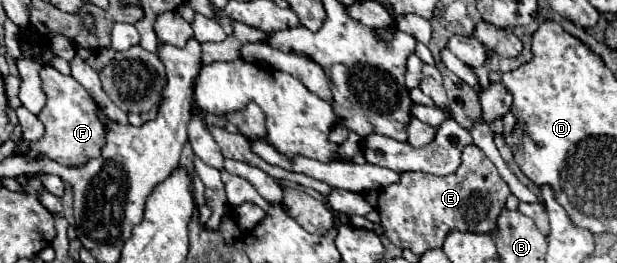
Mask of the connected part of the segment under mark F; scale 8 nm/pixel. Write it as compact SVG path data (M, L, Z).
M42 66L40 78L42 78L42 90L46 94L46 106L42 108L38 118L46 126L46 132L44 132L44 138L38 142L24 140L18 152L28 158L46 154L50 160L68 168L74 168L74 166L78 168L78 166L84 166L88 160L98 158L106 144L106 126L98 118L98 106L94 98L72 76L64 76L52 66Z

